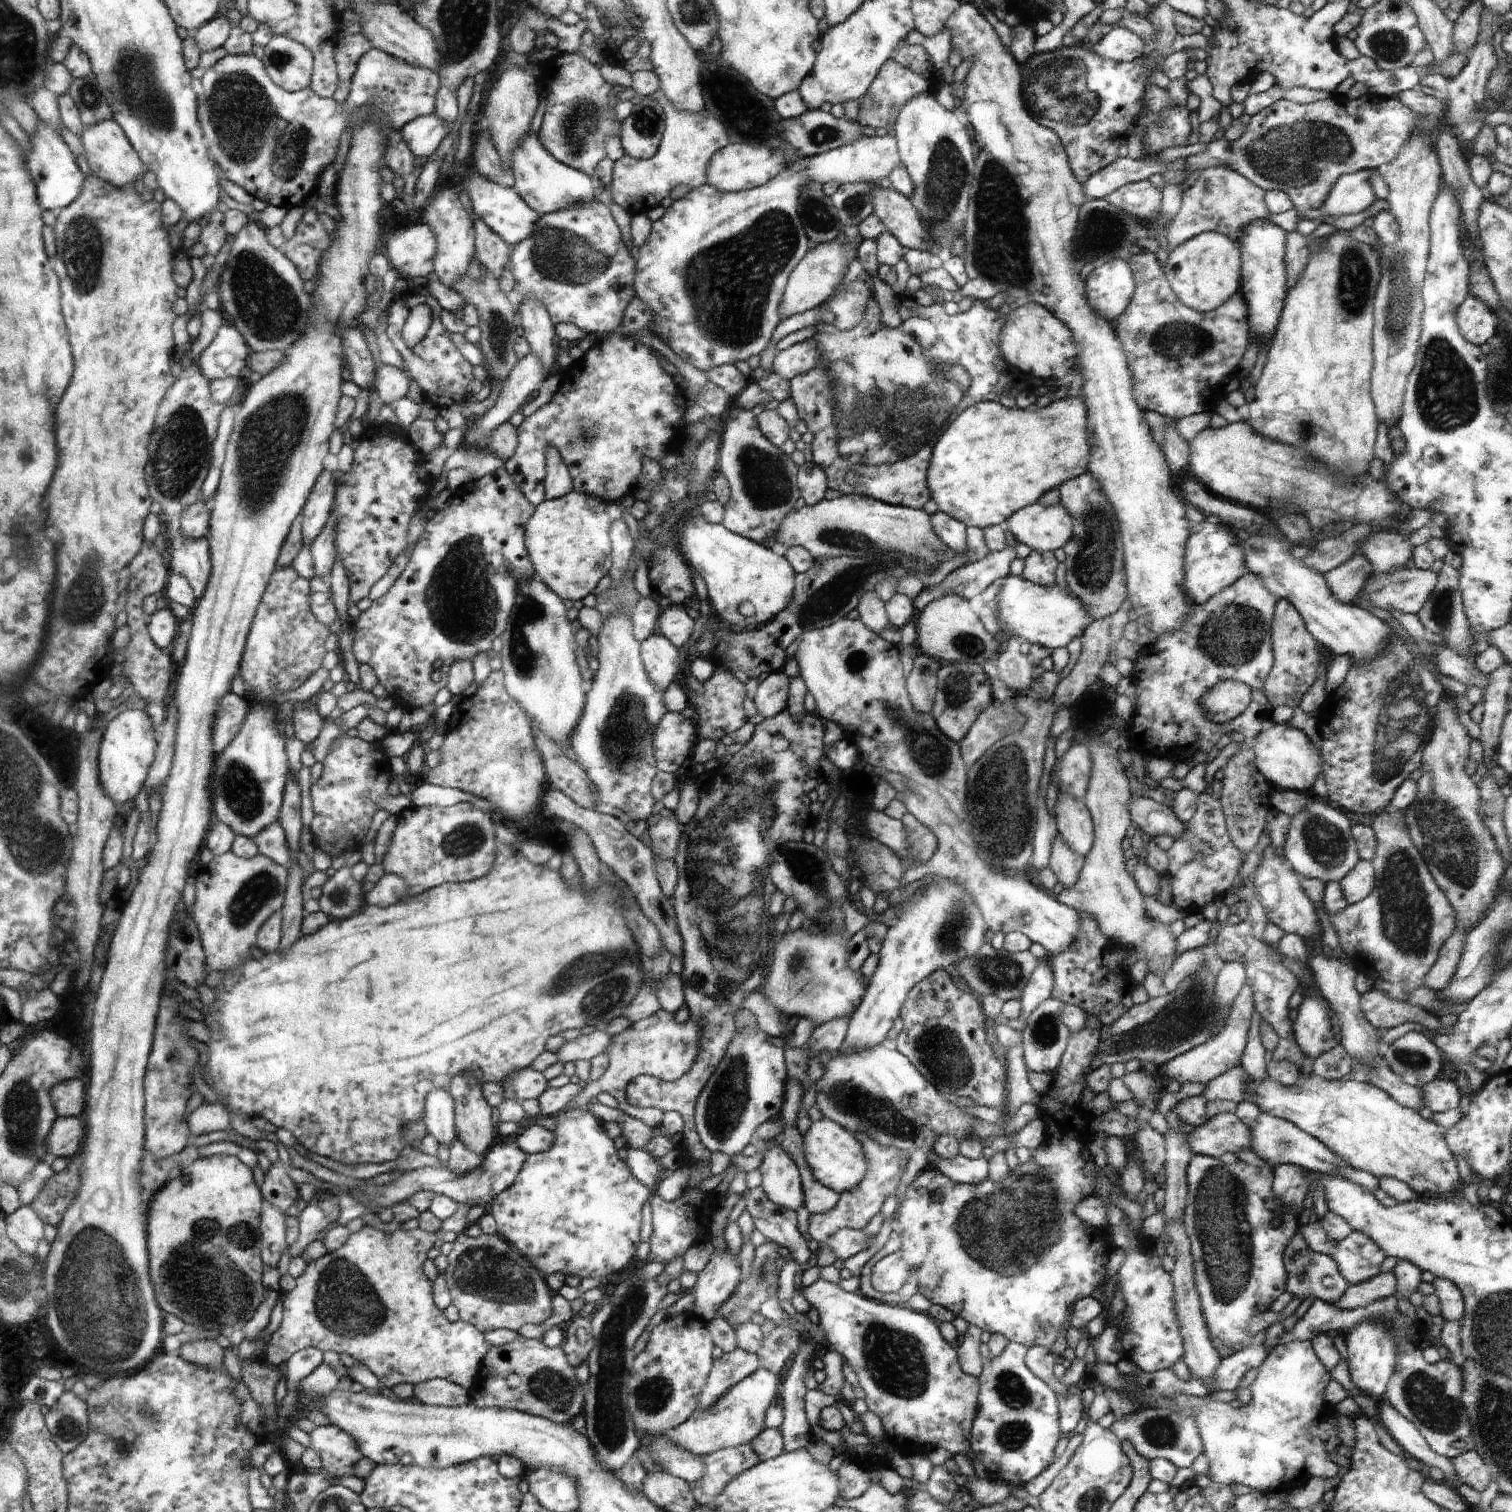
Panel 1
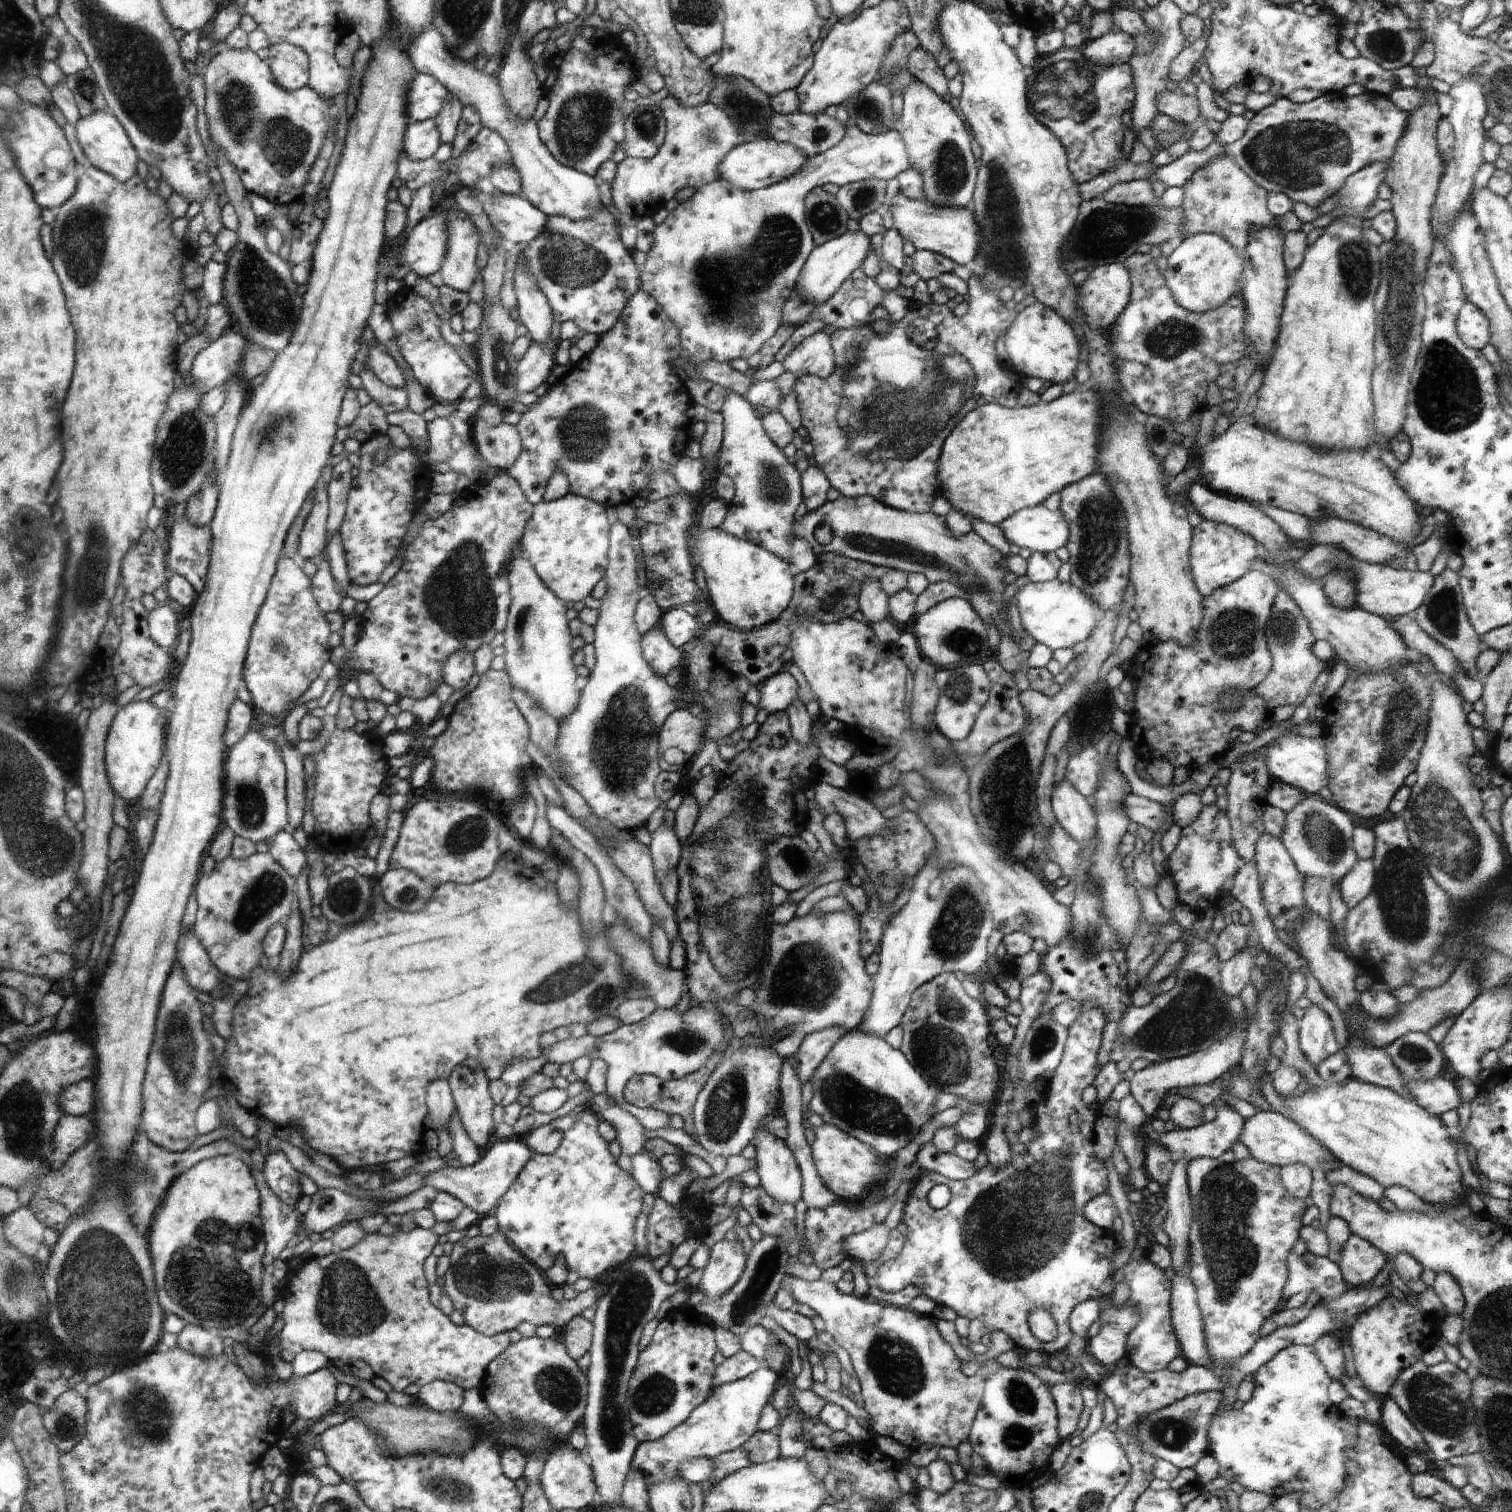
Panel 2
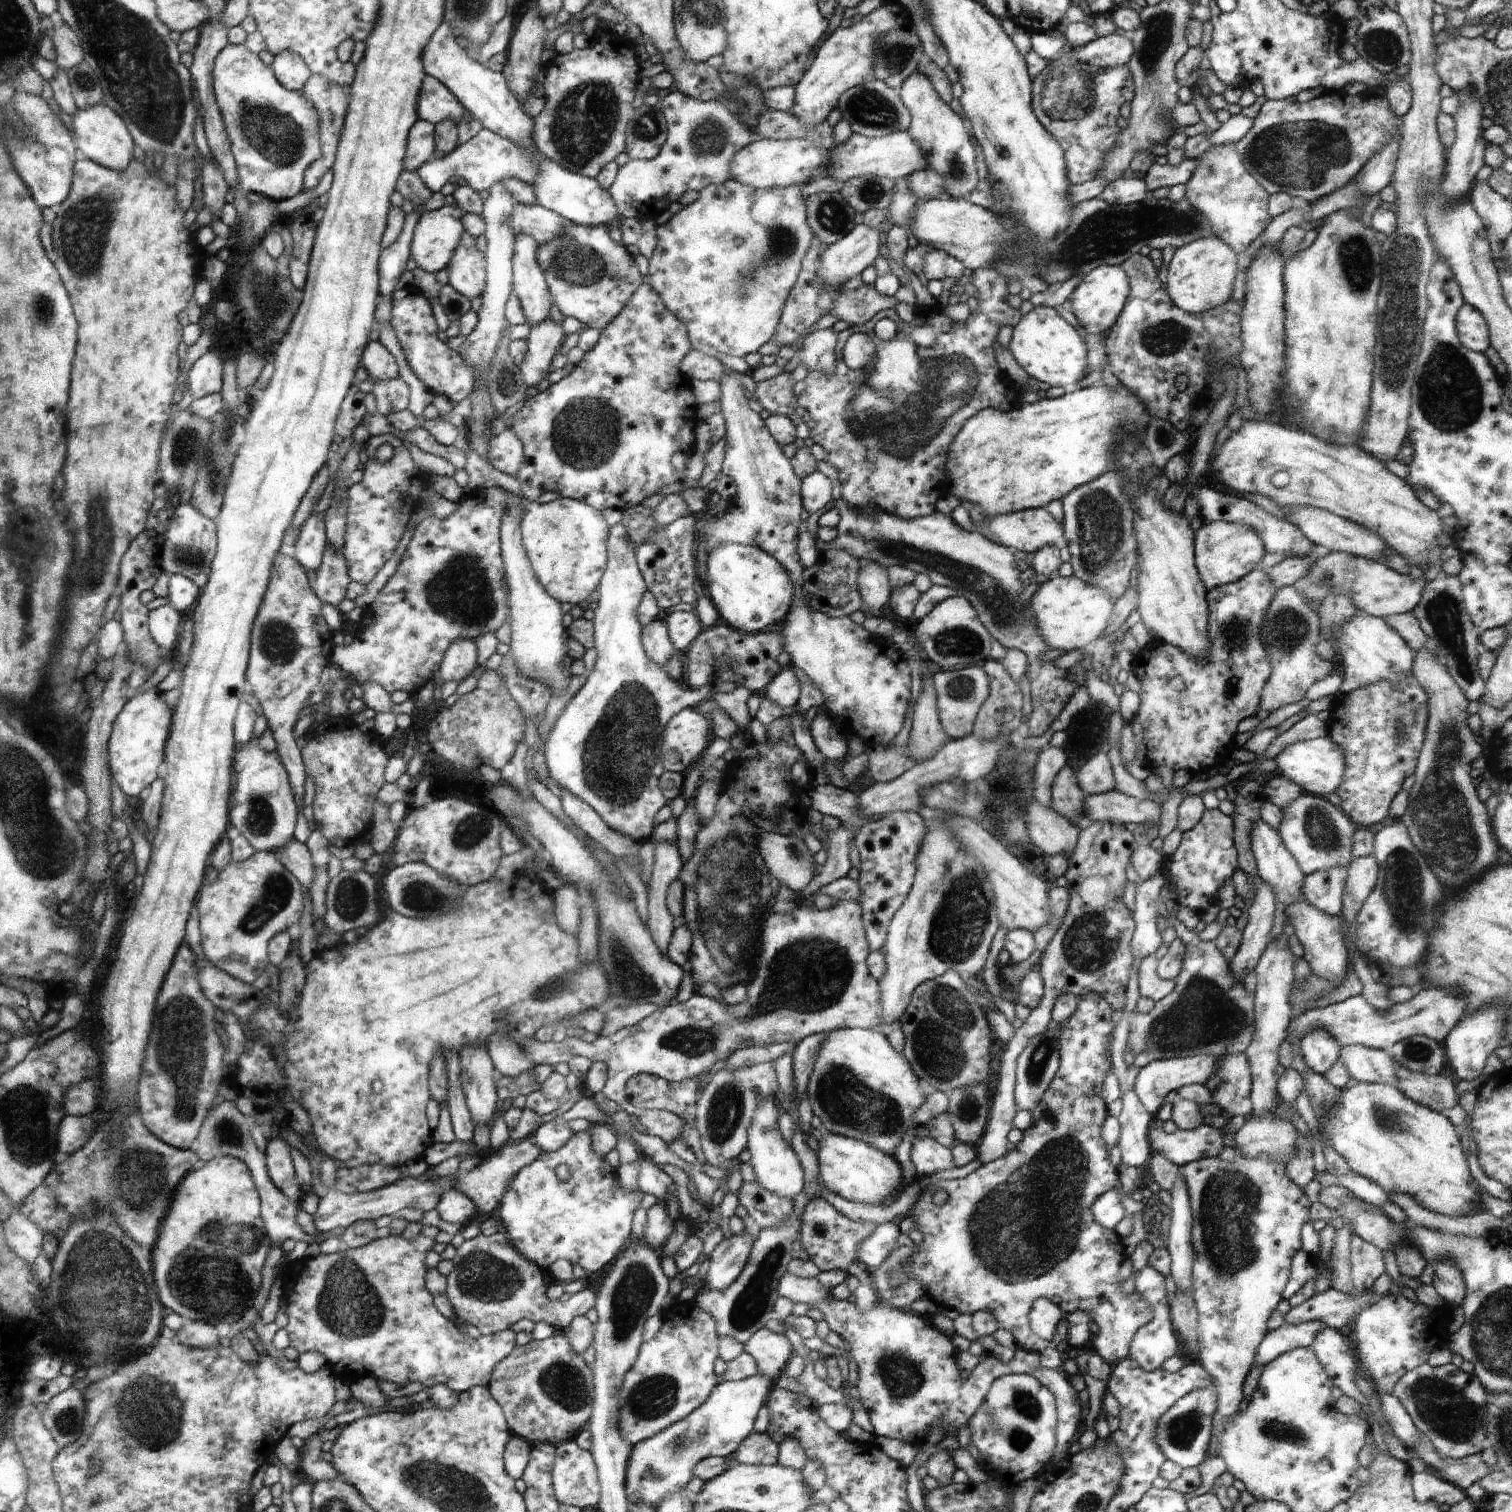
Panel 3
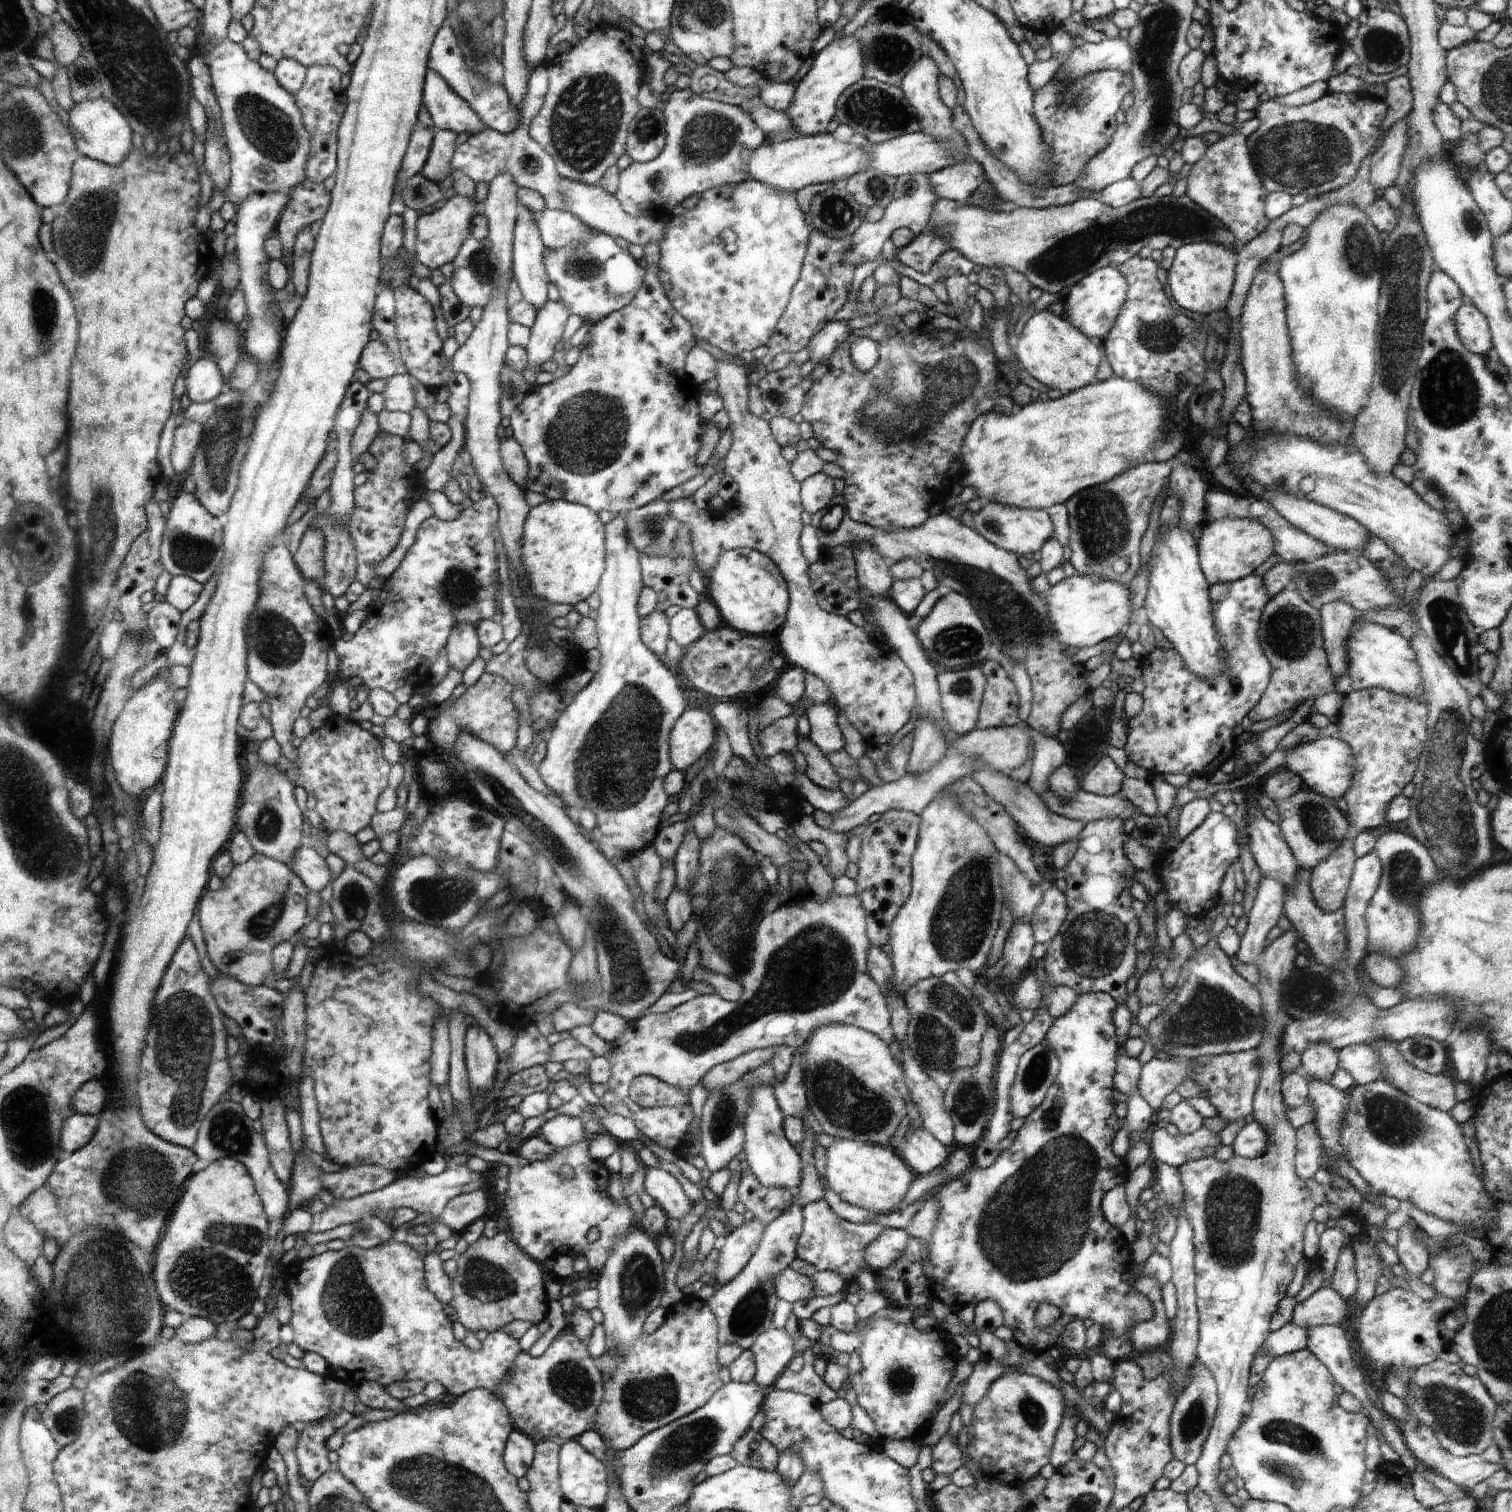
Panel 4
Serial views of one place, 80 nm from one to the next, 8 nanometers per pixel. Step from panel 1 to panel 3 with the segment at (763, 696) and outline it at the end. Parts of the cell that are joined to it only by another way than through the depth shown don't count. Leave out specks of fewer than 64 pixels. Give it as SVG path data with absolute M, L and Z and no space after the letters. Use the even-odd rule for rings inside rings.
M791 665L781 668L772 682L764 688L762 695L778 706L792 710L801 695L801 682Z

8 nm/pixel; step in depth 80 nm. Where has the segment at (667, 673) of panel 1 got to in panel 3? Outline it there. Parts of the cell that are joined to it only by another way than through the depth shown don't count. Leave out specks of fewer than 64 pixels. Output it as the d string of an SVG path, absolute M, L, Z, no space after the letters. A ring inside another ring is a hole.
M663 616L642 625L642 629L643 645L648 656L661 665L666 664L676 648L670 640Z

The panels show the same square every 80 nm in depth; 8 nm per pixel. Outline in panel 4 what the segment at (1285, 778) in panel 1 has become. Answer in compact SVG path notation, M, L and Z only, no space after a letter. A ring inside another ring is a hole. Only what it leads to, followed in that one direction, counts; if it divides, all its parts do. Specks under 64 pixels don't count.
M1324 737L1296 746L1287 755L1284 766L1299 774L1306 788L1336 801L1349 791L1357 768L1352 747L1340 738Z

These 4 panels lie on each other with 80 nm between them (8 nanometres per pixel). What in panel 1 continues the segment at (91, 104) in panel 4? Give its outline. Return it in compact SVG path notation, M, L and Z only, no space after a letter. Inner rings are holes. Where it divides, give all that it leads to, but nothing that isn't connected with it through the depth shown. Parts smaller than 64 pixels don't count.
M114 118L83 125L79 139L84 147L91 172L112 183L112 186L123 187L134 184L136 178L142 174L145 164L140 162L138 151L131 145L130 139Z

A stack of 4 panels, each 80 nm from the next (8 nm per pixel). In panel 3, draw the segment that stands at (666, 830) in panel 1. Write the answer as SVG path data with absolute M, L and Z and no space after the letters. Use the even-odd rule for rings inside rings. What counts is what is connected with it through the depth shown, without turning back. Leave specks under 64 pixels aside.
M652 841L655 846L655 864L648 887L648 923L647 928L655 945L663 953L673 931L673 916L667 909L669 886L679 878L683 869L683 860L677 847Z

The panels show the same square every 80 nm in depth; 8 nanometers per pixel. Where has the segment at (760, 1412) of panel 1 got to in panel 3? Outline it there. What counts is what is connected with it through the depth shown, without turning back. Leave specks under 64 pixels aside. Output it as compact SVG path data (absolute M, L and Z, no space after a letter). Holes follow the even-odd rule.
M760 1374L739 1381L719 1381L710 1398L698 1409L646 1441L634 1445L625 1466L624 1482L629 1502L648 1503L656 1509L663 1499L686 1489L700 1461L708 1457L724 1459L734 1453L752 1434L756 1414L768 1394L770 1381Z

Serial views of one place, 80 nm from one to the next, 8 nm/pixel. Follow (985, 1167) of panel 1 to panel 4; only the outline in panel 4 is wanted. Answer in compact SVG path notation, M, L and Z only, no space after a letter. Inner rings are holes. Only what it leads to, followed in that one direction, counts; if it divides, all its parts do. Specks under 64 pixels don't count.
M924 1127L906 1133L901 1142L901 1156L918 1174L934 1174L948 1161L950 1148L938 1142Z

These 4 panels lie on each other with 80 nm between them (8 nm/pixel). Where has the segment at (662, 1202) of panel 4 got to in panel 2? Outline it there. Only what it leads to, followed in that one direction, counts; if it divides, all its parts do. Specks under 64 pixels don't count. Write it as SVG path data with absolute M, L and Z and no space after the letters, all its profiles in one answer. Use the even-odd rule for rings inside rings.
M642 1152L631 1158L631 1174L634 1180L650 1194L657 1196L665 1174L660 1164L648 1152Z

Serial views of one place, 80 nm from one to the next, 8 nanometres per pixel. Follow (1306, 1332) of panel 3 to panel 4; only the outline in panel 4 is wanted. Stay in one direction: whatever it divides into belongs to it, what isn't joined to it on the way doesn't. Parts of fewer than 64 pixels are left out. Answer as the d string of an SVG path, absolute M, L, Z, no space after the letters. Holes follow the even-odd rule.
M1286 1323L1282 1328L1270 1332L1266 1336L1262 1351L1270 1353L1273 1358L1278 1355L1291 1355L1296 1351L1306 1349L1309 1339L1309 1329L1294 1323Z

